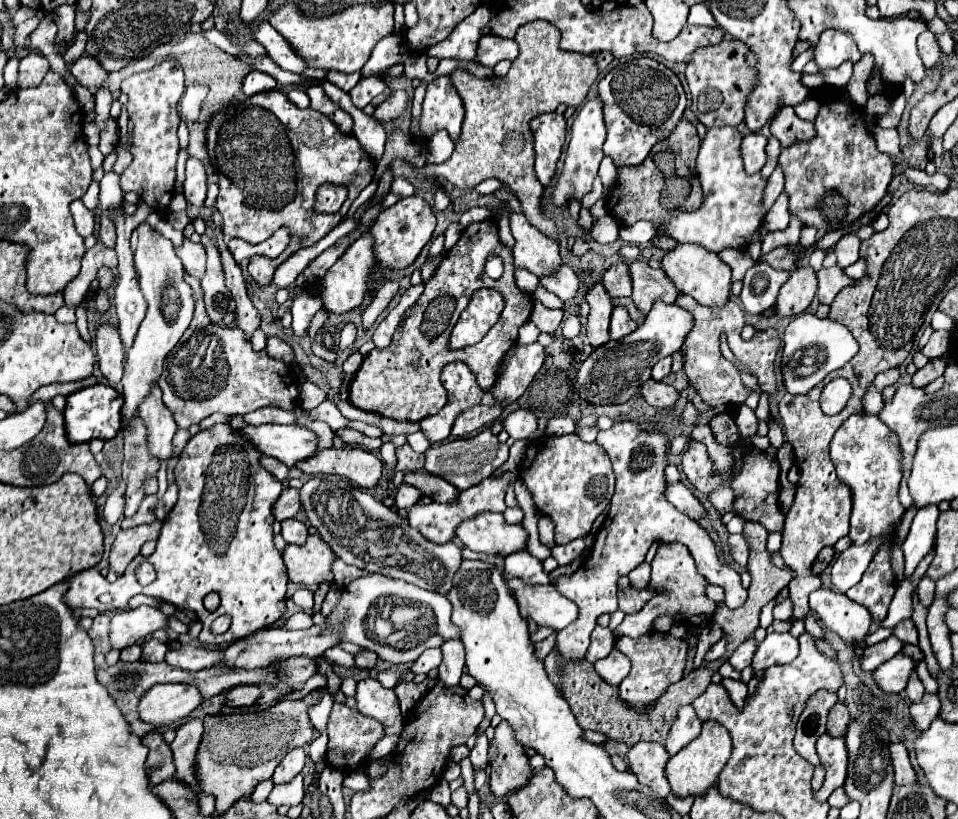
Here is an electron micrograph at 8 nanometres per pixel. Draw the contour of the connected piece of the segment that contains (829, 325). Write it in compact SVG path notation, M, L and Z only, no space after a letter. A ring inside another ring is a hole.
M810 312L798 314L784 332L784 354L782 354L782 374L784 384L790 394L806 394L814 388L826 374L842 368L858 354L858 342L846 326L830 318L820 320Z

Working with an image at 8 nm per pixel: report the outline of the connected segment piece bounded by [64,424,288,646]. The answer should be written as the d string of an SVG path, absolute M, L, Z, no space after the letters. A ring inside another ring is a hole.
M230 424L198 430L184 446L174 468L174 484L180 488L180 496L164 520L154 554L136 556L116 582L108 582L94 568L66 578L64 582L70 582L70 590L64 594L64 602L72 610L96 608L110 612L124 610L128 600L136 594L154 596L178 608L194 610L204 624L198 640L206 646L236 642L276 622L286 608L288 576L282 554L272 542L272 508L284 486L260 464L260 456L262 454L246 442L246 436ZM140 562L156 566L156 580L148 586L140 586L134 576ZM104 592L112 594L114 604L106 606L98 600ZM210 592L220 596L220 606L214 612L208 612L202 604ZM220 614L230 614L232 626L228 632L216 636L210 632L210 626Z

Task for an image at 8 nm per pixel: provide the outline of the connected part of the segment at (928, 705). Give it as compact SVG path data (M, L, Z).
M926 692L922 702L916 702L916 704L910 706L910 716L914 720L914 730L922 732L928 729L930 722L938 716L938 710L940 710L938 694Z

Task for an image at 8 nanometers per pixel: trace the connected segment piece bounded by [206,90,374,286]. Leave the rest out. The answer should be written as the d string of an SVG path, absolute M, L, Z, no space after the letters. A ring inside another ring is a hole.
M280 90L260 92L256 96L246 98L246 104L240 102L238 106L226 106L226 110L212 114L206 128L206 150L220 178L218 186L222 194L218 194L216 208L224 220L222 230L228 238L242 238L250 244L258 244L270 238L270 234L274 234L278 226L288 226L292 232L292 242L286 248L286 256L278 256L278 262L266 256L250 258L248 272L260 286L270 284L276 266L280 266L288 256L292 256L300 248L312 246L324 234L328 234L334 226L338 226L342 216L348 212L350 204L354 202L354 198L366 188L366 184L372 182L372 176L374 176L374 162L366 156L366 152L360 148L360 144L356 142L352 134L350 136L342 134L330 122L330 118L314 112L312 108L302 110L294 106L286 98L286 94L282 94ZM324 182L348 186L348 200L334 214L320 214L314 210L314 200L316 200L316 190L318 190L314 186L320 186Z

